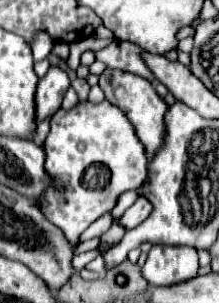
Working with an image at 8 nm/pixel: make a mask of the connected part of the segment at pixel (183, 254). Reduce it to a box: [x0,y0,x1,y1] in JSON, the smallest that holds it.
[143,246,197,286]

